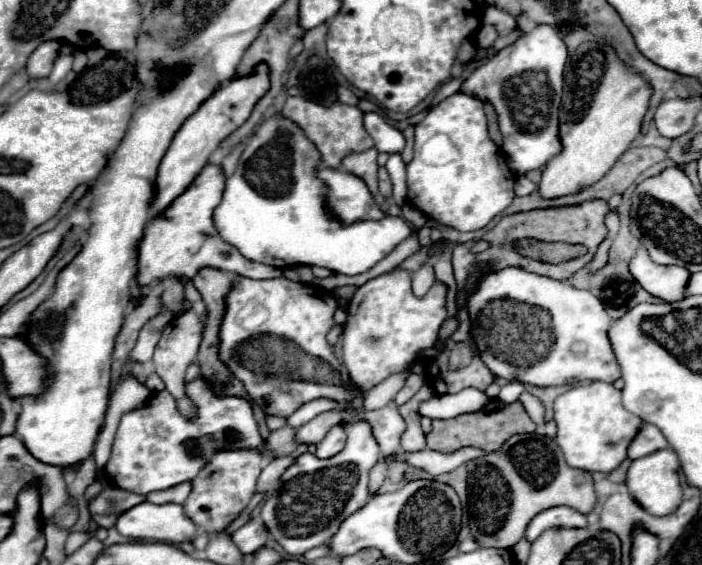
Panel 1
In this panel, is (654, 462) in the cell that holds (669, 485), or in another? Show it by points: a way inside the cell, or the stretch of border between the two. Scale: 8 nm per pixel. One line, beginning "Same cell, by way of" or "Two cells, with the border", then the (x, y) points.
Same cell, by way of (658, 474)

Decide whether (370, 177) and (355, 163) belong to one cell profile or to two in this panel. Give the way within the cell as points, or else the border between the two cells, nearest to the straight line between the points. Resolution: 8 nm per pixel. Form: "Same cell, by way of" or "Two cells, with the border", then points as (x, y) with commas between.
Same cell, by way of (370, 171)

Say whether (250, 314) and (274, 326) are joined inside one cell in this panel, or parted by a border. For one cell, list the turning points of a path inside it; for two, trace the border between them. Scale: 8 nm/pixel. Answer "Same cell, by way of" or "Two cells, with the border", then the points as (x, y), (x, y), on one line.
Same cell, by way of (254, 327)

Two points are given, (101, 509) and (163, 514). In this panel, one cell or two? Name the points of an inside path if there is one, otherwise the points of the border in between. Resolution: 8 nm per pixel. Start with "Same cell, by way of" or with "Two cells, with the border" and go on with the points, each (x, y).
Two cells, with the border (113, 530), (115, 521), (118, 520), (118, 516), (121, 513), (127, 512), (129, 509), (134, 508), (135, 505), (146, 501)

